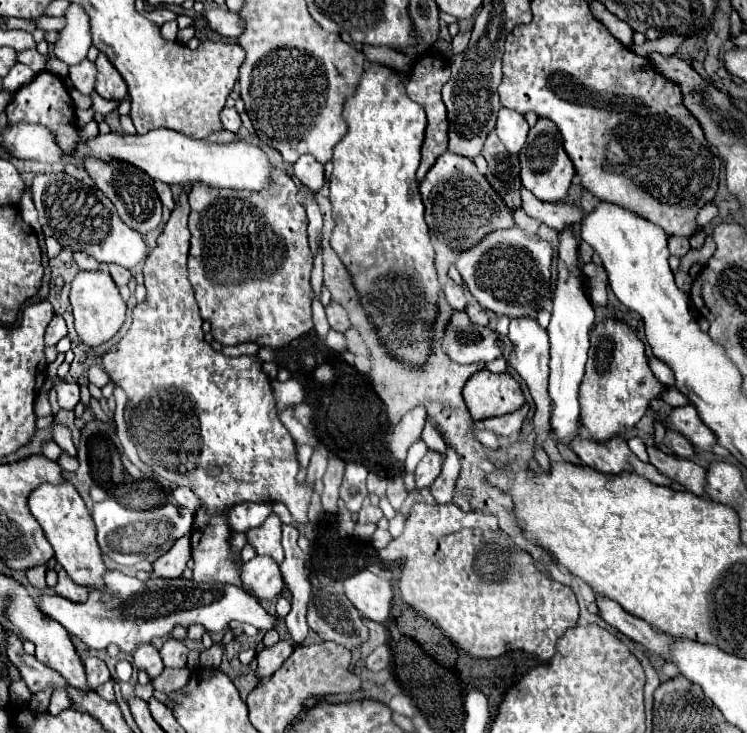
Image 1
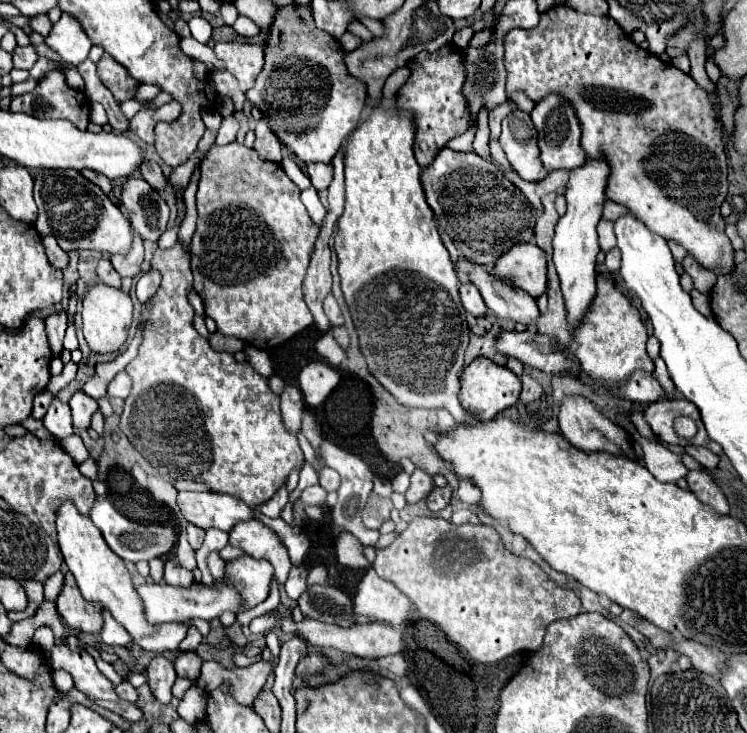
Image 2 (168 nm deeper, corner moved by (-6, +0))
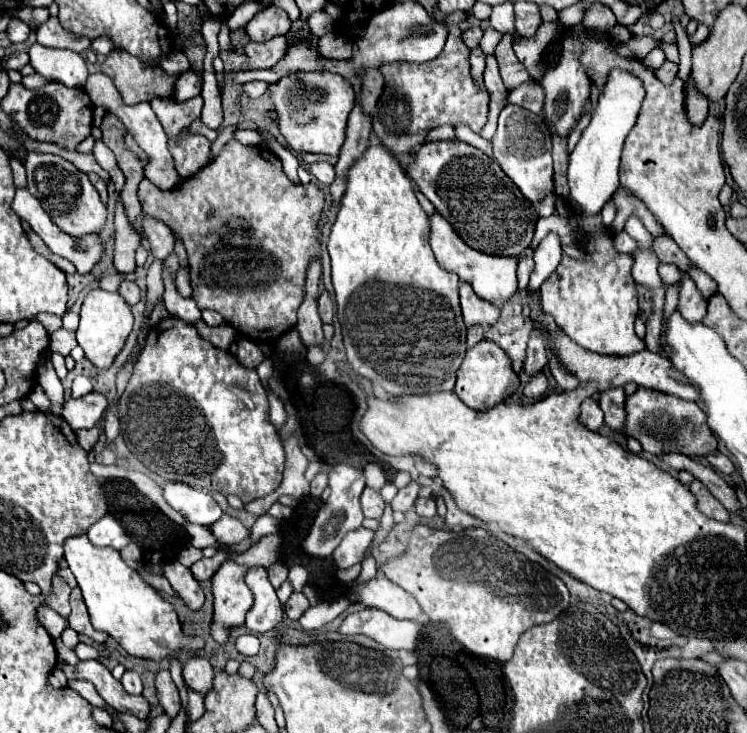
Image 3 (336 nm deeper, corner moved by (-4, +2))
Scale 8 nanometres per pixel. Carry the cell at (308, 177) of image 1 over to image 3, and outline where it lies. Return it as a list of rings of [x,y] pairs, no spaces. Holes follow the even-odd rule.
[[[318,161],[310,165],[310,173],[316,181],[330,185],[330,181],[334,181],[334,165],[330,165],[328,161]]]

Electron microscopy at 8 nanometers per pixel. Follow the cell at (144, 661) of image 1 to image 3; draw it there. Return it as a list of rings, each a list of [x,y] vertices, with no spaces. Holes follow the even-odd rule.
[[[166,669],[158,671],[154,685],[156,685],[156,691],[158,691],[158,701],[164,707],[164,711],[170,717],[176,717],[176,713],[180,709],[180,695],[178,695],[178,689],[176,689],[172,677],[170,677],[170,671],[166,671]]]

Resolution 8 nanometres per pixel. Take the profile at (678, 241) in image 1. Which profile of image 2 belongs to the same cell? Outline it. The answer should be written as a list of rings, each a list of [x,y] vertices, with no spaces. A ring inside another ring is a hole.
[[[668,241],[668,247],[670,247],[672,255],[674,255],[674,261],[676,261],[676,263],[682,263],[684,271],[692,277],[694,289],[700,289],[702,293],[710,293],[710,289],[712,289],[714,283],[716,283],[714,273],[712,273],[712,271],[708,273],[708,269],[700,267],[700,265],[696,263],[696,259],[694,259],[688,251],[684,251],[684,247],[678,245],[676,241]]]

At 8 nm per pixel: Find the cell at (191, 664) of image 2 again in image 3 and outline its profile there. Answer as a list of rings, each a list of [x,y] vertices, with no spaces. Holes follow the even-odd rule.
[[[190,657],[184,663],[182,677],[184,677],[184,681],[186,681],[188,687],[192,687],[194,691],[206,695],[208,689],[210,689],[214,671],[212,671],[212,665],[208,663],[206,657]]]

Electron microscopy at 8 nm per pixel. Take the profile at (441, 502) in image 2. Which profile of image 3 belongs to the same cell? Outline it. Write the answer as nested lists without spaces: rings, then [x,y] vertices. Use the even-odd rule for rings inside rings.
[[[418,497],[416,499],[416,513],[422,517],[434,517],[436,515],[434,497]]]

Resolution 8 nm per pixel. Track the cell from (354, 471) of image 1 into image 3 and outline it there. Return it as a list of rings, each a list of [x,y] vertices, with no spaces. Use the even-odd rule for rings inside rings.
[[[346,463],[334,465],[334,469],[330,471],[330,489],[332,489],[332,495],[320,507],[320,511],[318,511],[312,527],[310,527],[308,537],[302,541],[304,551],[308,551],[314,557],[330,557],[332,551],[340,545],[342,537],[348,531],[354,531],[354,529],[362,527],[364,515],[362,515],[362,509],[360,509],[360,495],[362,495],[364,487],[366,487],[366,481],[364,481],[364,471],[362,469],[356,469],[356,467],[346,465]]]

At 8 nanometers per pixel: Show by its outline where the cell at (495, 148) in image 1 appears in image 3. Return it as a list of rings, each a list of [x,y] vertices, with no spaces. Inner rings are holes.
[[[538,81],[520,85],[514,91],[510,91],[506,97],[506,105],[530,107],[532,113],[540,113],[542,111],[542,89],[538,89]]]

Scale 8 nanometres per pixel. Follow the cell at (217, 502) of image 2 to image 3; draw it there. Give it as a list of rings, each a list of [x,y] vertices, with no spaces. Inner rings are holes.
[[[182,483],[164,485],[164,499],[170,503],[172,509],[176,509],[190,523],[210,527],[214,521],[222,517],[222,509],[212,499],[212,495],[196,491]]]

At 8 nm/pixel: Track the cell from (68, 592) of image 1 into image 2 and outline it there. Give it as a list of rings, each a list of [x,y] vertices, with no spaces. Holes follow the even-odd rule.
[[[66,573],[66,581],[64,581],[64,589],[60,593],[60,597],[56,599],[56,611],[60,613],[60,617],[68,623],[68,627],[76,629],[76,631],[84,631],[84,633],[92,633],[98,635],[100,627],[102,627],[102,609],[96,603],[88,603],[82,595],[80,589],[76,587],[76,581],[72,579],[72,573]]]

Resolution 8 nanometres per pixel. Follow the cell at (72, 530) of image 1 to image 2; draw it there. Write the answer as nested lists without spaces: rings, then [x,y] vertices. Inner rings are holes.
[[[64,503],[64,507],[58,509],[56,527],[60,551],[70,573],[76,577],[76,585],[80,587],[84,599],[90,603],[98,603],[100,607],[110,611],[110,615],[130,633],[132,643],[136,643],[138,647],[154,653],[176,651],[180,641],[186,637],[188,627],[184,627],[184,623],[148,623],[144,615],[144,603],[132,585],[132,577],[124,561],[104,543],[102,533],[96,529],[92,519],[80,515],[72,503]]]

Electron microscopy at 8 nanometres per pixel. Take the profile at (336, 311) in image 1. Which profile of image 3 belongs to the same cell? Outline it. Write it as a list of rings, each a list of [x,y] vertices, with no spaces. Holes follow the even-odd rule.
[[[326,291],[320,293],[318,311],[320,311],[320,319],[322,319],[324,323],[332,323],[332,317],[334,317],[334,303],[330,301],[330,297],[328,297]]]

